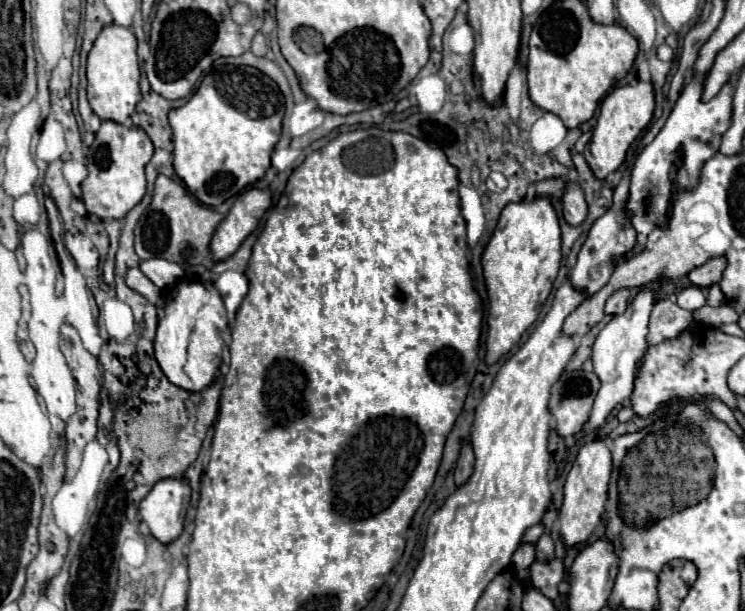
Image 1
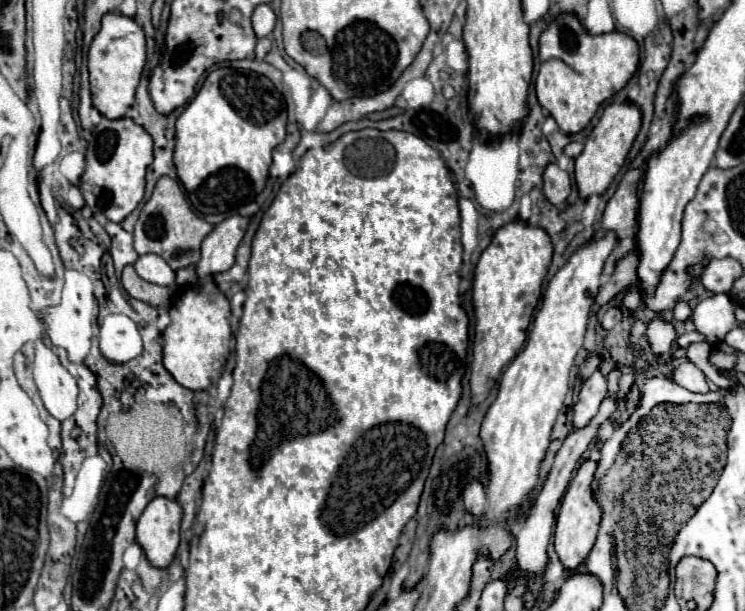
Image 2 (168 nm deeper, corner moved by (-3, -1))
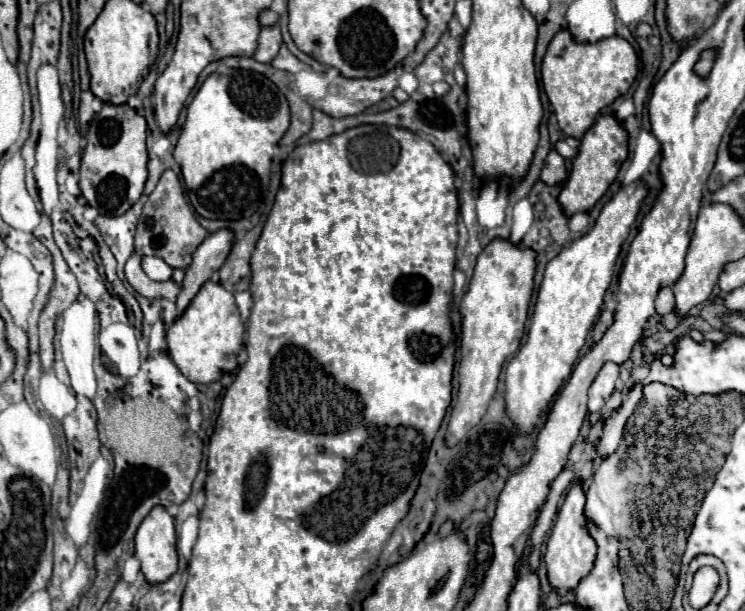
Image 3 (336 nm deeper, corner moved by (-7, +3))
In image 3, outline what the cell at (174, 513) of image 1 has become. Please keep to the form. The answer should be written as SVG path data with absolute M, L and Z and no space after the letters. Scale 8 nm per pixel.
M154 506L136 532L136 556L148 582L168 580L178 568L174 518L164 506Z

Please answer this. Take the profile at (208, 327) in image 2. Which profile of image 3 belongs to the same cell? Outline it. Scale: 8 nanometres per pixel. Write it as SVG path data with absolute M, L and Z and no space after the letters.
M206 282L200 292L192 298L188 308L176 318L166 332L168 354L178 366L178 370L196 384L212 384L220 380L222 374L236 368L236 356L242 350L244 324L240 320L234 294L222 284Z

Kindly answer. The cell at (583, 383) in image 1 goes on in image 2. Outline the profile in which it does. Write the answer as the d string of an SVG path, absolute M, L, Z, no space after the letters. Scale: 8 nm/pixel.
M596 370L592 378L588 378L580 388L580 396L574 406L574 428L584 428L596 416L602 400L606 398L606 392L608 392L606 378L602 376L600 370Z

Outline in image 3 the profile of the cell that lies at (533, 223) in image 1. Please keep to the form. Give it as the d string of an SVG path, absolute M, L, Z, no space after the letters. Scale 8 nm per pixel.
M494 238L478 256L468 292L462 298L462 360L460 360L460 388L458 402L452 408L446 444L454 446L464 434L480 422L488 402L492 400L502 364L520 348L528 306L534 292L536 252L522 244L512 244L506 238Z

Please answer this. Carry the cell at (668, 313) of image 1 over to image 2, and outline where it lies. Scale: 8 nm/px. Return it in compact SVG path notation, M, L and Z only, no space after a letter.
M654 318L648 324L648 338L650 338L650 346L652 346L654 354L664 356L664 354L670 352L672 342L676 340L676 330L674 330L672 324L668 324L660 318Z

